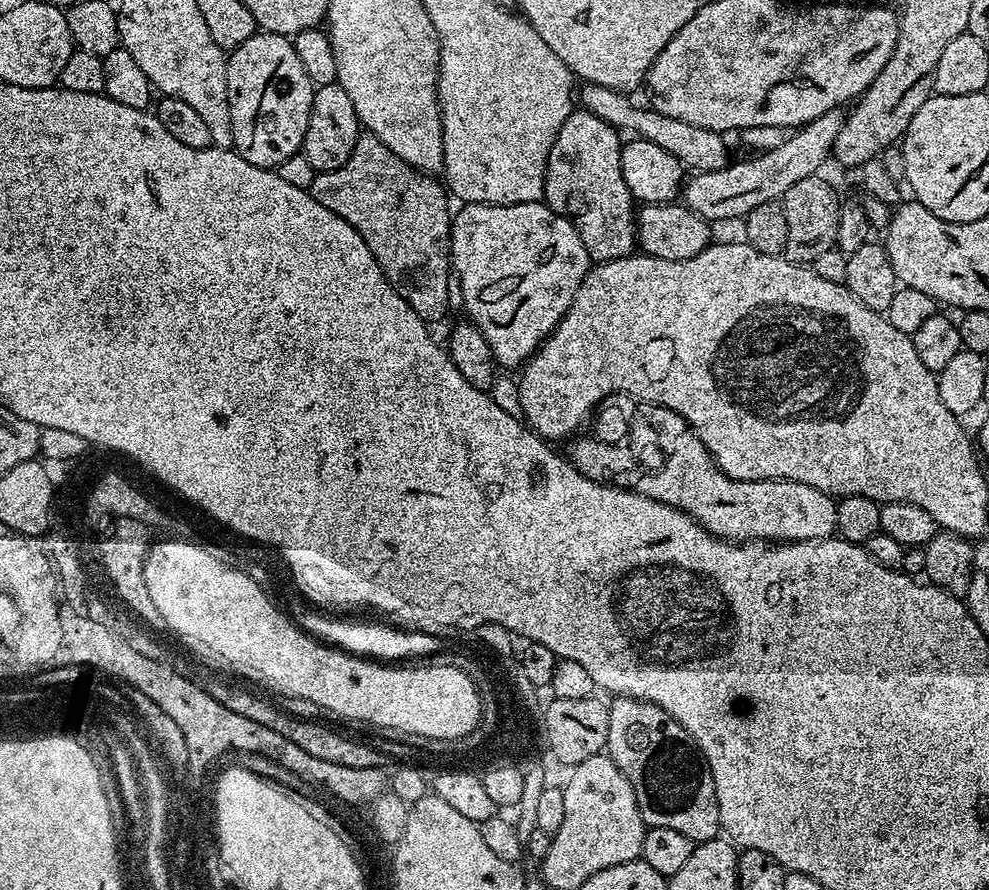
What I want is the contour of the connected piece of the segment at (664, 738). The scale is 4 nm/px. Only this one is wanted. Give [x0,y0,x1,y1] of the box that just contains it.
[606,696,722,842]

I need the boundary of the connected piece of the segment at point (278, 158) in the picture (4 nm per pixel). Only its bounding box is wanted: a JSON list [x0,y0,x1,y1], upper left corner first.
[226,31,314,169]

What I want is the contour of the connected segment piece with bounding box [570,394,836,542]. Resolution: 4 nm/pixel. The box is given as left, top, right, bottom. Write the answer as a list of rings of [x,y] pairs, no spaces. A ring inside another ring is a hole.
[[[623,394],[615,397],[616,403],[616,444],[603,444],[600,440],[571,441],[572,456],[570,463],[586,478],[596,480],[599,484],[611,484],[613,488],[628,488],[631,492],[637,492],[643,496],[654,498],[658,502],[682,510],[686,515],[693,516],[698,524],[709,532],[710,535],[720,540],[729,542],[791,542],[793,540],[827,540],[836,530],[836,500],[828,496],[822,490],[814,490],[814,486],[806,486],[802,482],[790,482],[789,480],[735,480],[726,475],[714,462],[714,458],[706,450],[706,446],[697,438],[691,426],[674,410],[663,408],[657,404],[646,404],[643,400],[637,400],[635,396]]]

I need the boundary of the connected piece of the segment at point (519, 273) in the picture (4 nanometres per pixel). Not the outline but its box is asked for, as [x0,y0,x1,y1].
[450,202,590,369]

